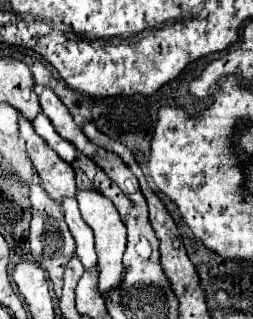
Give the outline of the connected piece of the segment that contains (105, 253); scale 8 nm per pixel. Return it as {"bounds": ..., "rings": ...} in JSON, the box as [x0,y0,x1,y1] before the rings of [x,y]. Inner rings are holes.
{"bounds":[76,191,126,293],"rings":[[[78,191],[76,193],[78,205],[80,205],[80,213],[82,219],[92,227],[94,237],[96,237],[96,253],[98,253],[98,287],[102,293],[106,293],[108,289],[116,287],[122,279],[124,267],[122,267],[122,255],[126,249],[126,227],[114,207],[114,203],[106,197],[102,197],[98,191]]]}

